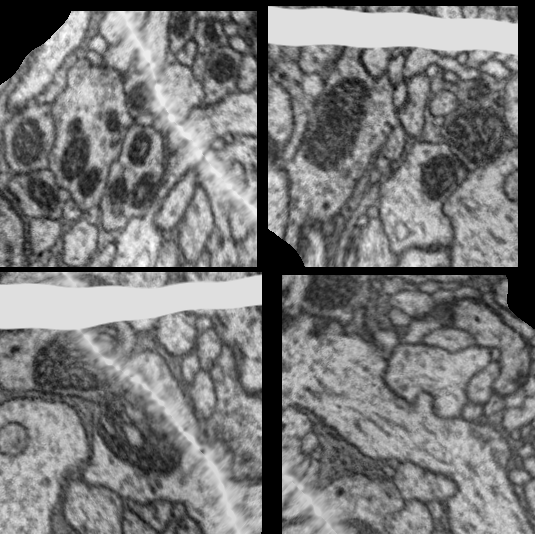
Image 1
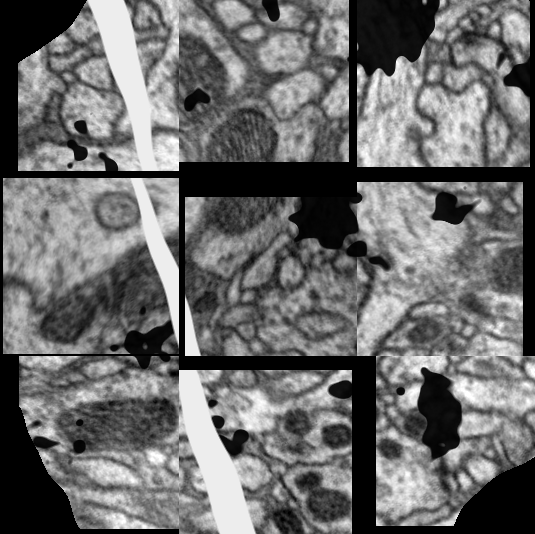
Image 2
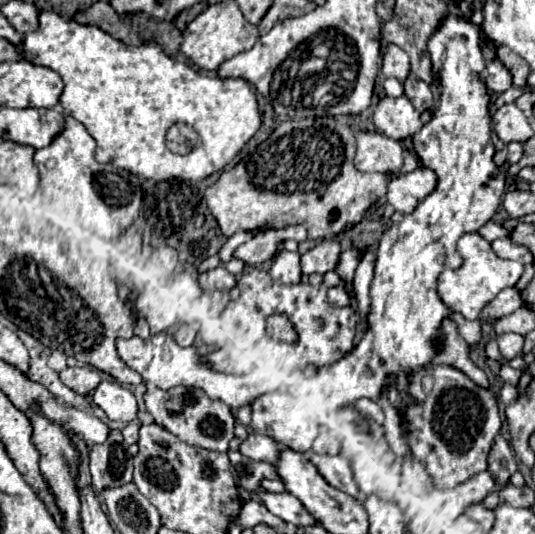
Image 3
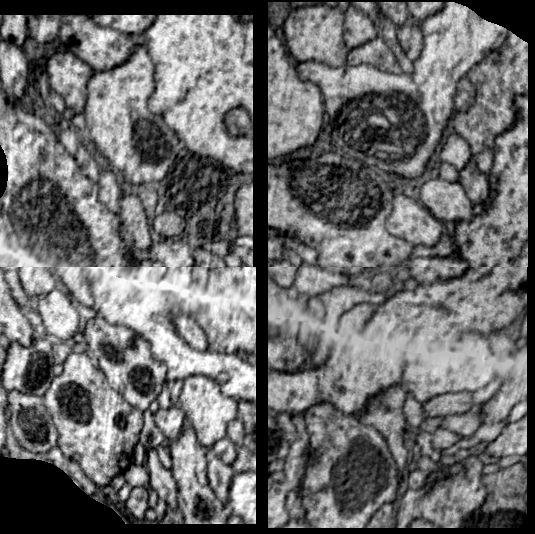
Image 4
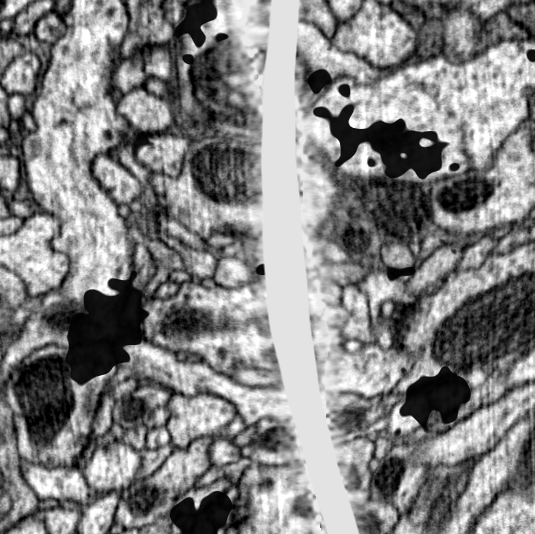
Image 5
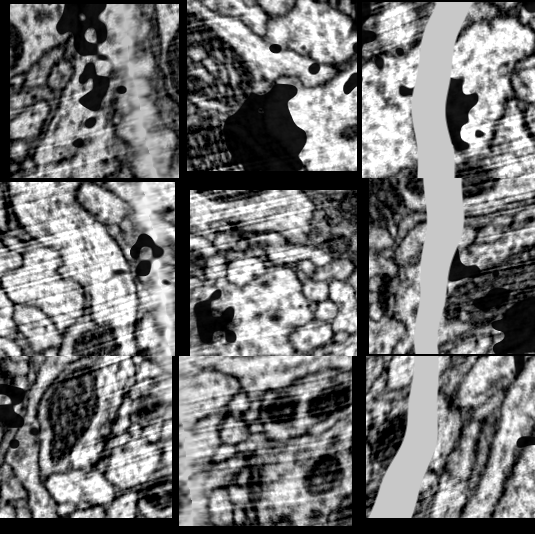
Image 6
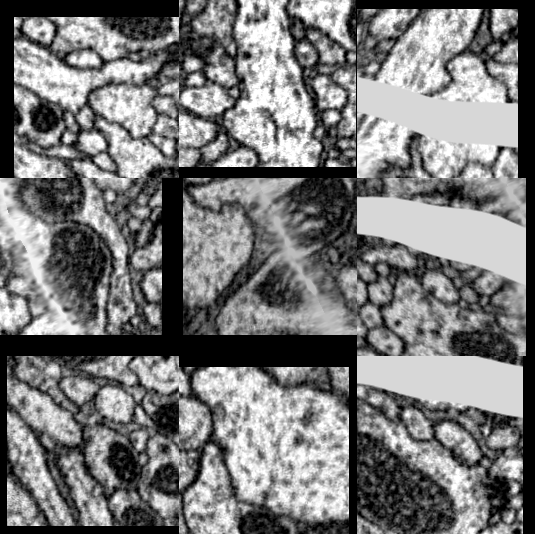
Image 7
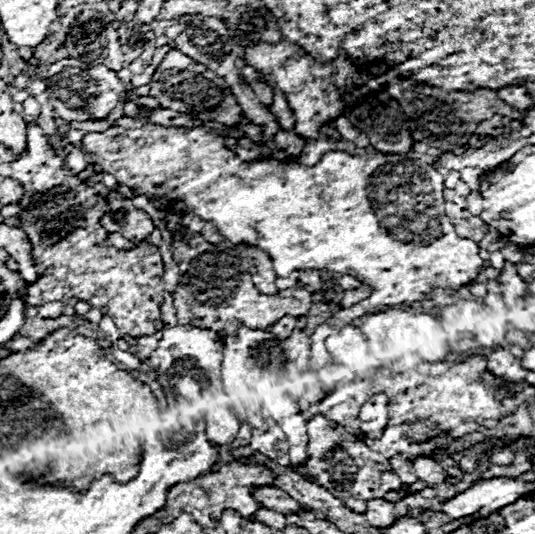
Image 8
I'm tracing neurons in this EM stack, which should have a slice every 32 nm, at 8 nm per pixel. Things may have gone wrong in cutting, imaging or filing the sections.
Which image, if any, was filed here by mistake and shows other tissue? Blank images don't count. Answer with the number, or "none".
8

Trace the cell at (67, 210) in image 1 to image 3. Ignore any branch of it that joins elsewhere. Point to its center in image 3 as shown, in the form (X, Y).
(129, 433)

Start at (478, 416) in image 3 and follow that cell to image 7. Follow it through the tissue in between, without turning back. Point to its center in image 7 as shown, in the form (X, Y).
(68, 271)

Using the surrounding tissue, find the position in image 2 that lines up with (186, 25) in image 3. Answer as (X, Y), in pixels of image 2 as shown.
(57, 116)

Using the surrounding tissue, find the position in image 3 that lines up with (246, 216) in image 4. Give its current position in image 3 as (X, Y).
(228, 216)

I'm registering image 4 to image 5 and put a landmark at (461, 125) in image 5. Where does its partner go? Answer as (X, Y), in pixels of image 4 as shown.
(197, 76)

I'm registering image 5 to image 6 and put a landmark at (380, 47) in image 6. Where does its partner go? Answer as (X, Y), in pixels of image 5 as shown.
(440, 51)

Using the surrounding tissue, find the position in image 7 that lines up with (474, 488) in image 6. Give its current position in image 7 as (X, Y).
(72, 518)

